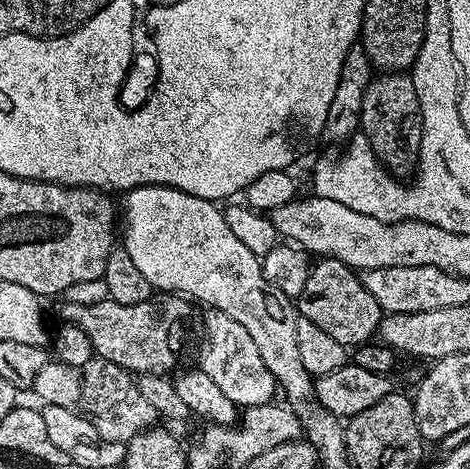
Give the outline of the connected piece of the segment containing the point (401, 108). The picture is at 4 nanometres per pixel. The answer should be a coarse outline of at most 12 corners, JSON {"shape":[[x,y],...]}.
{"shape":[[411,75],[369,82],[359,131],[391,175],[420,159],[424,119]]}

